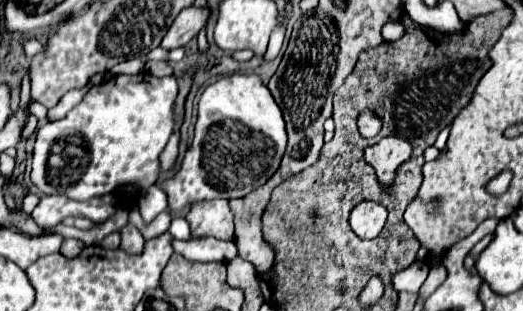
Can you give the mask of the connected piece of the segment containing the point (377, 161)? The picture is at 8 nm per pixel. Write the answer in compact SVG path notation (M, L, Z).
M397 136L381 138L379 142L365 148L365 160L373 166L377 178L385 184L393 182L397 166L405 162L409 156L411 156L411 144Z

